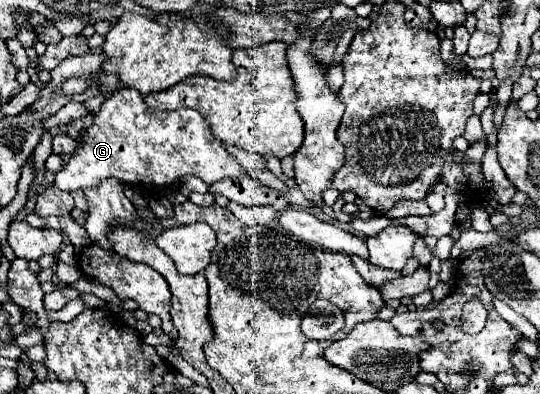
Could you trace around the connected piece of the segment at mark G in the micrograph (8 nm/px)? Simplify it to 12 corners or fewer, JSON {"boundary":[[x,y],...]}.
{"boundary":[[105,101],[53,183],[165,189],[247,173],[193,109]]}

